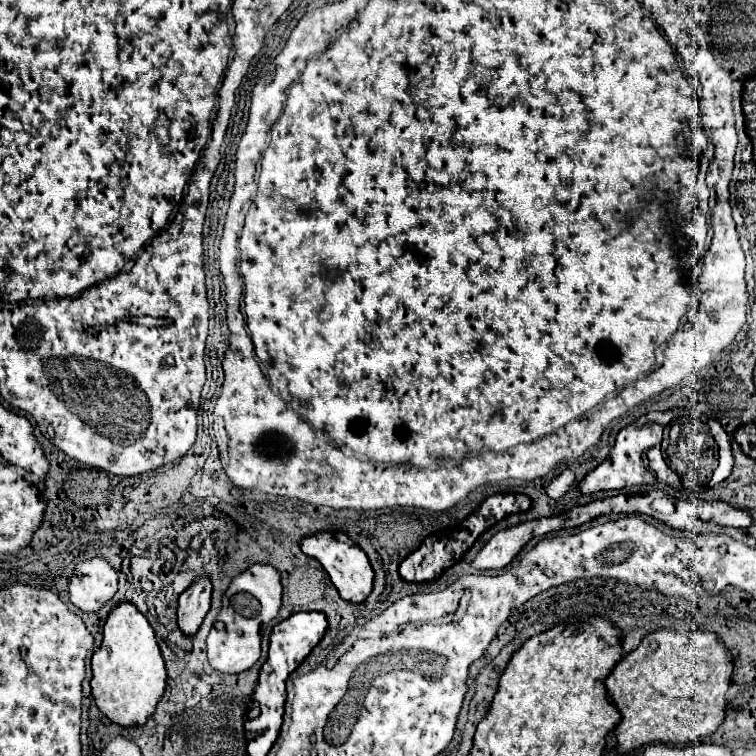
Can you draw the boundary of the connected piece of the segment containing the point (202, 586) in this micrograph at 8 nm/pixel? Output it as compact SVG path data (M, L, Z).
M202 577L200 581L192 583L182 595L180 595L180 603L178 603L178 627L182 629L184 635L194 635L208 609L210 609L210 593L212 593L212 585L206 577Z

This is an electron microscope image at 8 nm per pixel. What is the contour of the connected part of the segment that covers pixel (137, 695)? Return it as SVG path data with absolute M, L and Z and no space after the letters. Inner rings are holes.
M120 603L110 611L104 625L102 647L92 657L92 673L90 685L94 703L112 723L120 727L138 727L156 711L156 705L166 691L168 673L154 629L134 605Z

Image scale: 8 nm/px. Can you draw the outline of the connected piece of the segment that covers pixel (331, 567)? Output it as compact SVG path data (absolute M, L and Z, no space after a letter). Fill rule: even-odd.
M324 531L324 533L316 533L316 535L302 539L300 547L308 557L314 557L322 563L322 567L330 575L334 587L338 589L338 593L344 601L362 603L372 593L374 571L370 567L370 561L366 557L366 553L348 535L344 535L340 531Z

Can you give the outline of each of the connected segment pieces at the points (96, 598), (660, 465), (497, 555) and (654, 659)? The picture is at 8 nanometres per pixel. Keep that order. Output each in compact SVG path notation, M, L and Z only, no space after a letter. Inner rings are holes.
M94 557L90 561L84 561L84 563L76 565L74 577L70 579L70 601L82 613L100 611L104 607L104 603L110 601L116 595L116 591L118 591L118 575L112 569L112 565L108 561L104 561L102 557Z
M670 411L646 413L638 421L634 421L632 425L624 427L618 433L616 445L610 451L608 459L604 463L600 463L590 475L586 475L578 483L578 491L588 495L588 493L598 493L598 491L622 489L622 487L630 487L630 485L642 485L642 477L644 479L654 479L658 483L666 483L674 489L680 489L680 479L676 479L676 473L672 473L672 469L668 469L668 463L664 461L662 447L660 447L664 427L670 423L668 415L670 415Z
M568 513L526 521L526 523L520 523L516 527L510 527L510 529L504 529L500 533L496 533L482 547L482 551L476 555L476 559L472 561L472 567L474 569L484 569L484 571L506 567L532 537L564 529L564 523L566 523L564 517L566 515Z
M672 629L650 633L634 651L616 663L604 683L610 701L622 715L614 727L618 741L616 753L628 755L652 741L692 743L712 735L724 721L724 695L730 687L732 671L732 655L718 643L714 633L694 631L680 635ZM650 641L656 641L658 649L646 655Z

